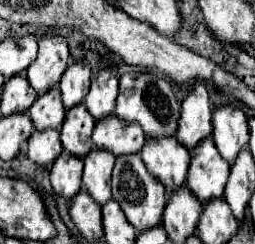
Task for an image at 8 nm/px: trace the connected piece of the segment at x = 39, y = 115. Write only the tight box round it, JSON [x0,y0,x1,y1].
[29,87,65,131]

